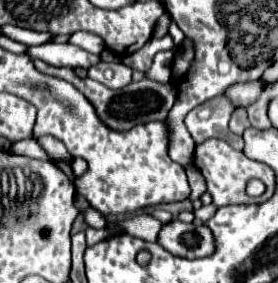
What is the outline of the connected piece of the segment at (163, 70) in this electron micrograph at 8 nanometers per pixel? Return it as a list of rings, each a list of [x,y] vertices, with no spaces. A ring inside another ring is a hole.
[[[172,50],[158,52],[156,56],[154,56],[152,68],[145,73],[145,76],[150,80],[158,80],[158,82],[170,82],[172,60],[174,60],[174,52],[172,52]]]

